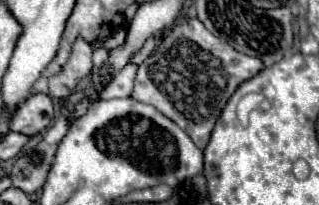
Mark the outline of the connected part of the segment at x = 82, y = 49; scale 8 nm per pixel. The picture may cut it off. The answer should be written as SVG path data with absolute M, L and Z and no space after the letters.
M77 39L73 43L71 57L67 65L49 77L49 95L55 99L67 99L81 81L85 81L91 71L93 71L93 61L91 61L91 45L83 39Z

